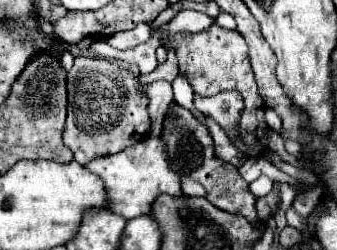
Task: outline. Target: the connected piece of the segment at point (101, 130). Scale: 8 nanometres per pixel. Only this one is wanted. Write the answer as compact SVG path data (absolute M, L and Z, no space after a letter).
M166 48L167 59L147 76L133 76L123 66L113 64L105 58L75 58L73 68L67 76L67 124L63 132L63 142L75 154L79 164L87 164L95 156L121 152L145 138L149 130L147 100L135 92L137 84L147 84L153 80L173 80L178 74L177 57L173 48Z

